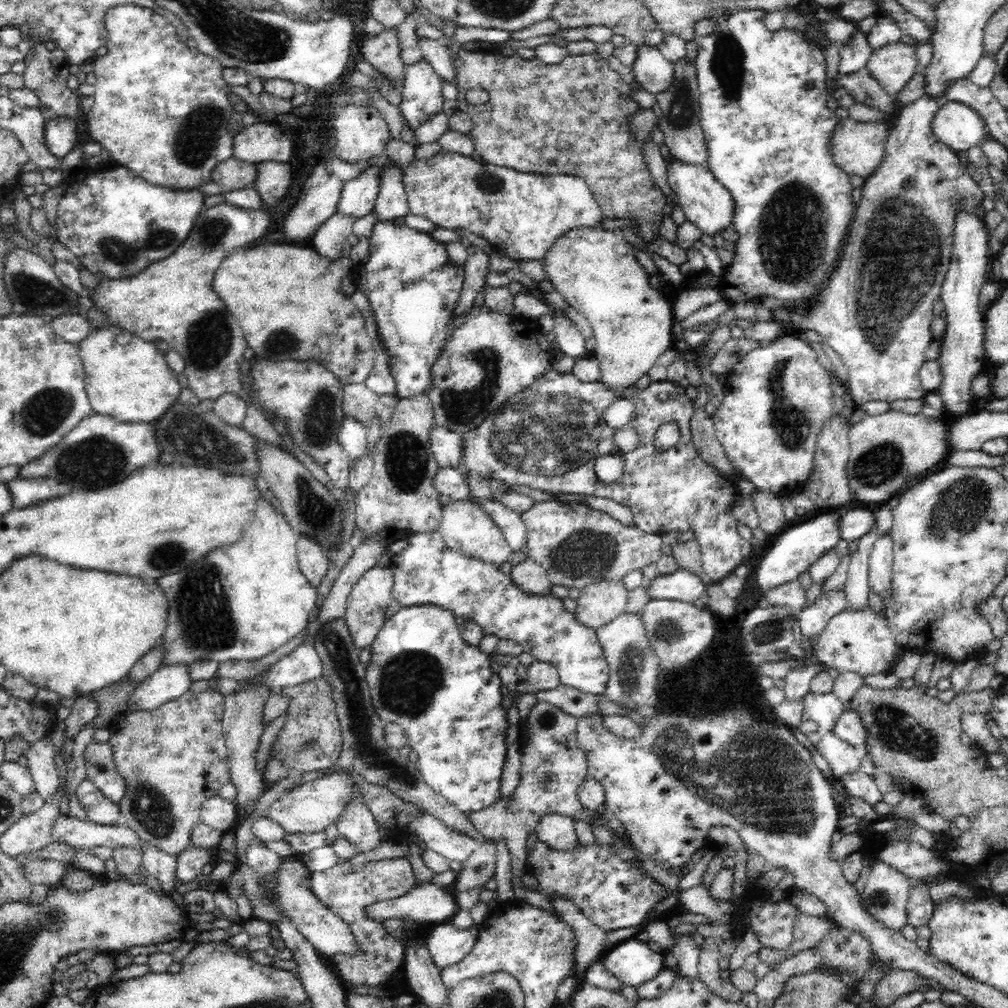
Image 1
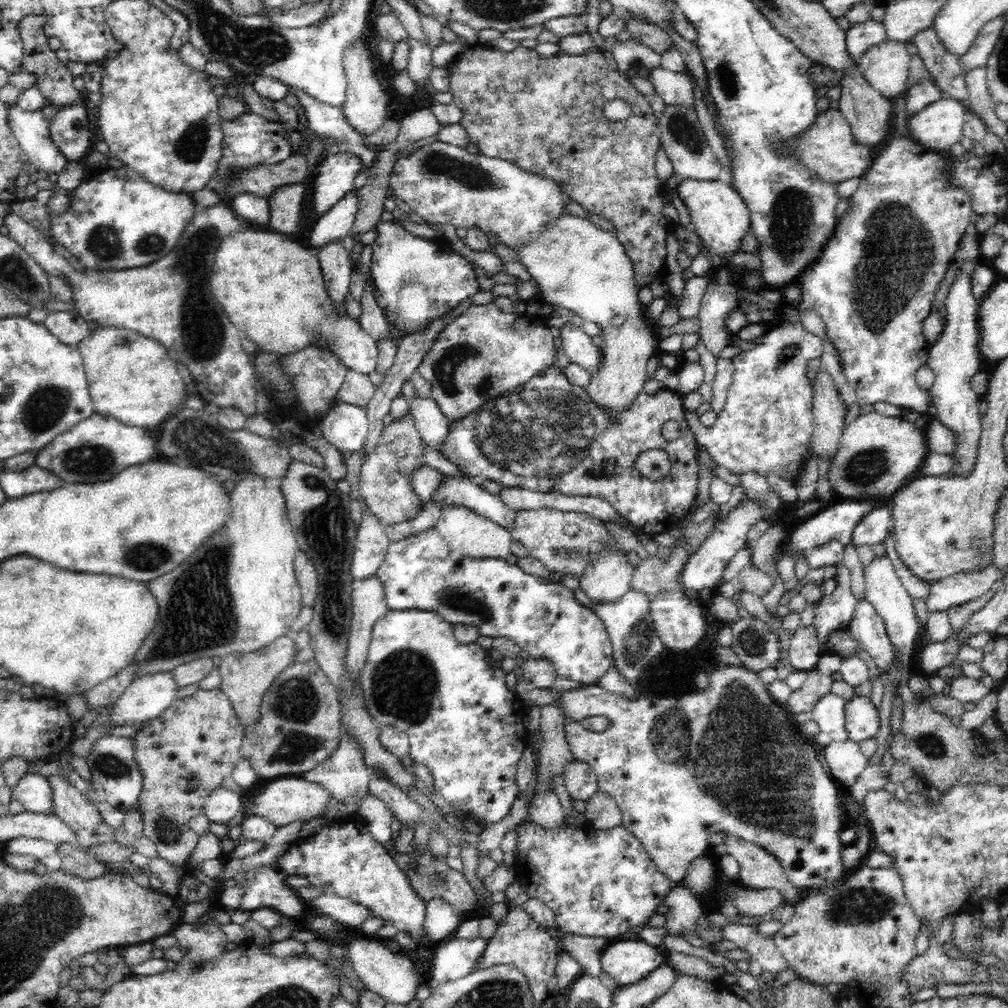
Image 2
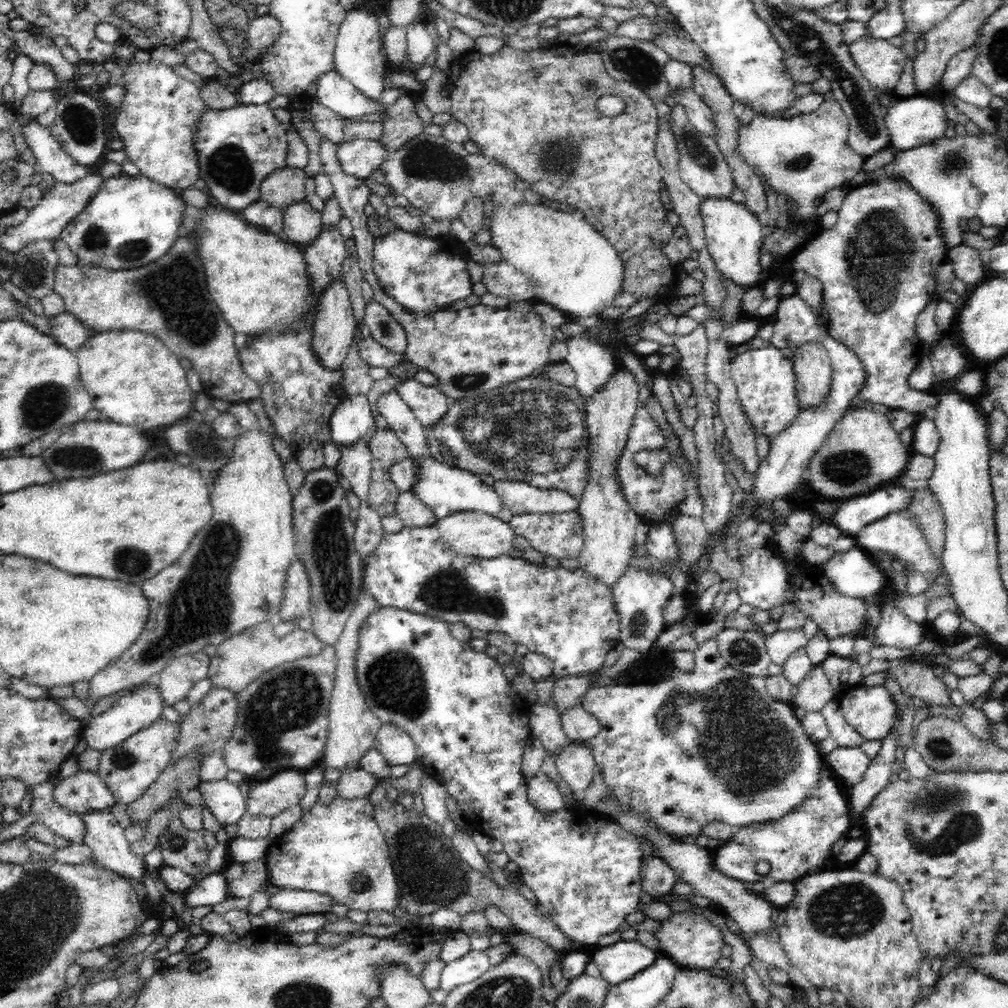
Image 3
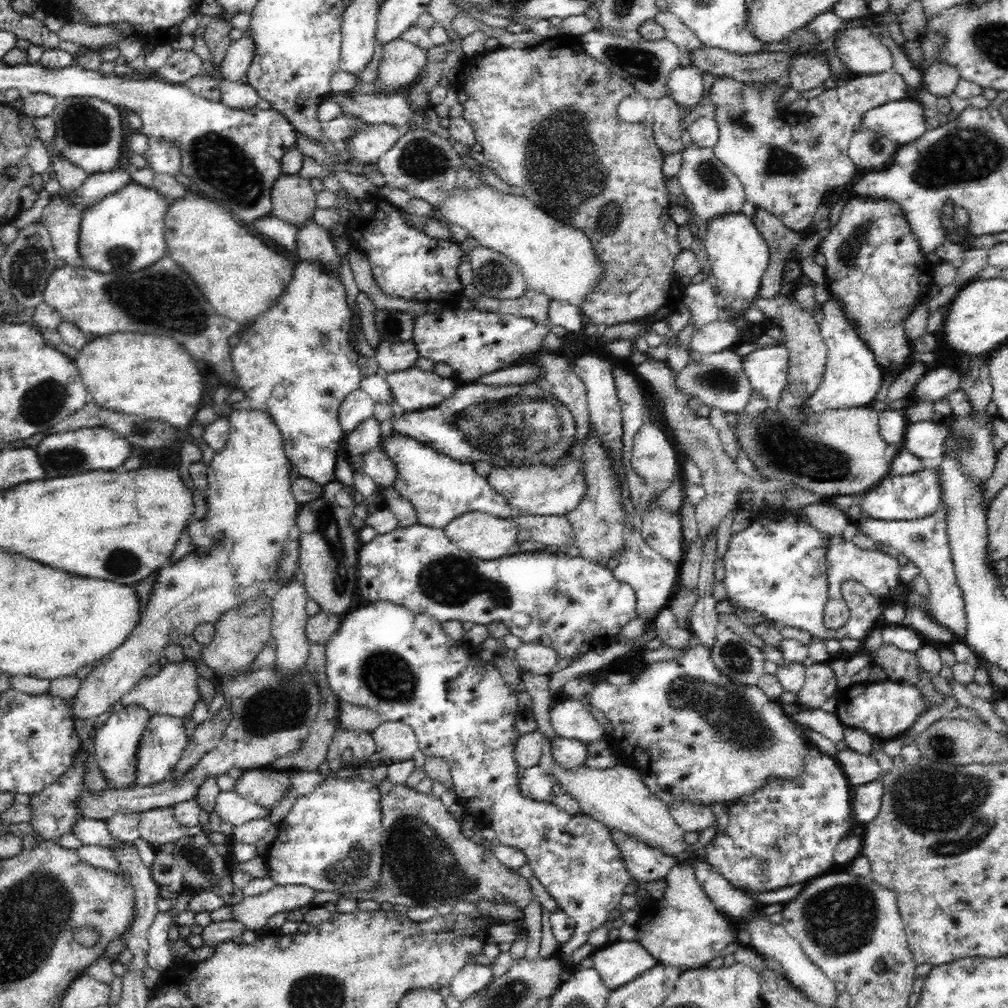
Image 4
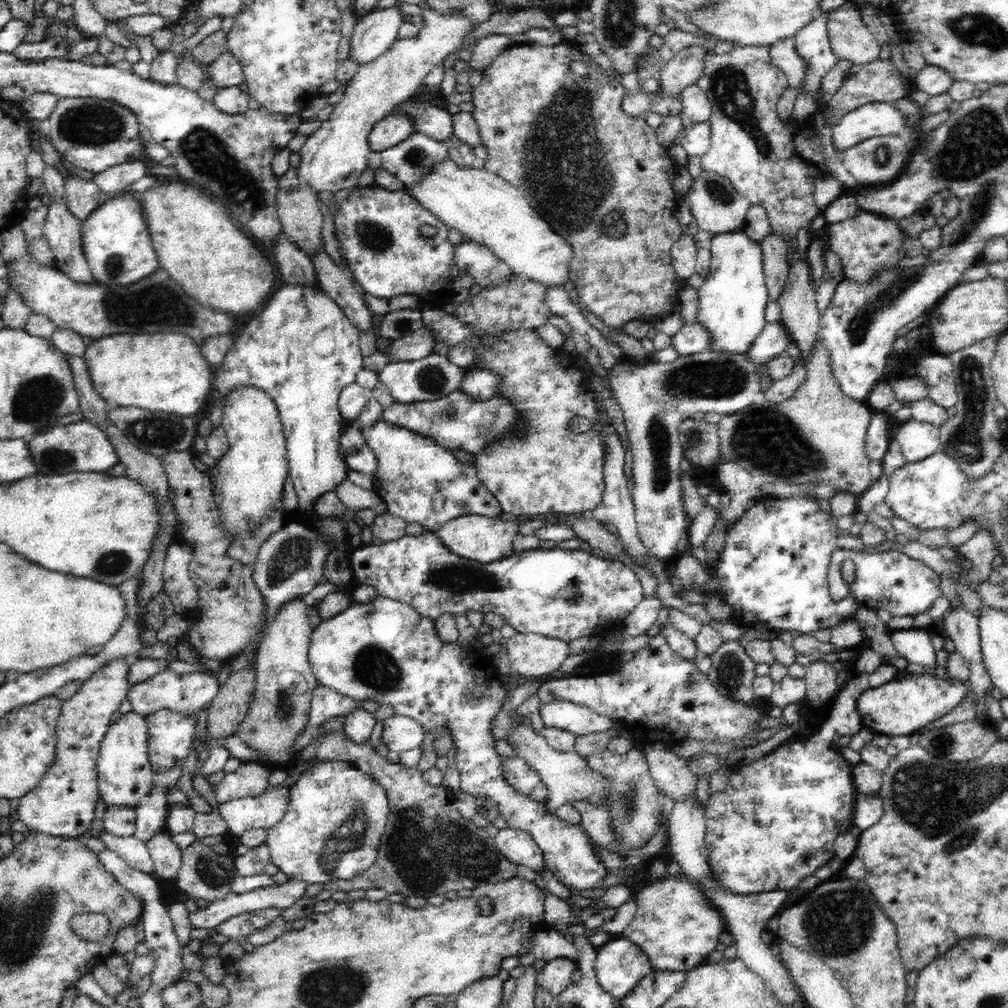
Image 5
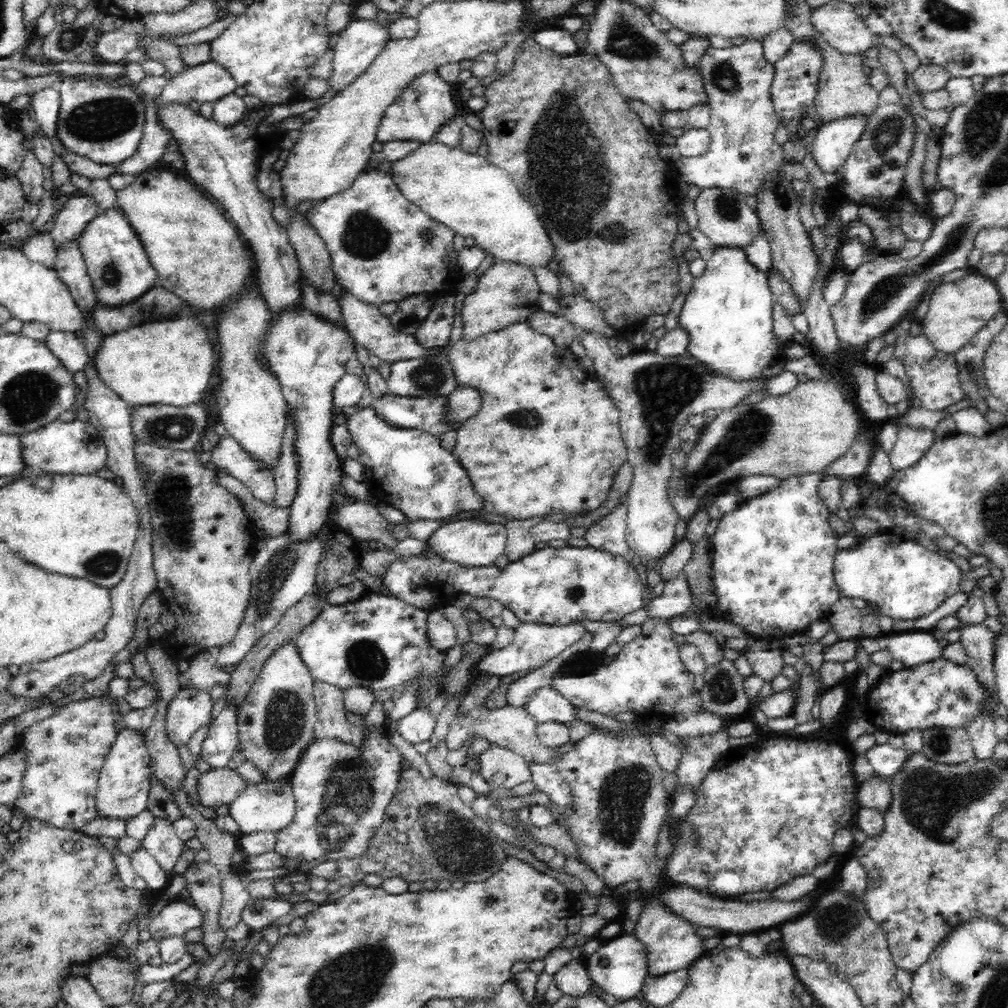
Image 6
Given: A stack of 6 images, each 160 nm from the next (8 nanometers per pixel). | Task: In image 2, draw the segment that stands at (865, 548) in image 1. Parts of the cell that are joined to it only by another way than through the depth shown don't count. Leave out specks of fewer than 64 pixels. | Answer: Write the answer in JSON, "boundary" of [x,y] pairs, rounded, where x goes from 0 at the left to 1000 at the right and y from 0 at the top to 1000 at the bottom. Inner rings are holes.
{"boundary":[[[859,592],[851,595],[841,620],[847,633],[853,636],[855,643],[868,655],[875,669],[889,663],[886,657],[886,641],[877,616]]]}

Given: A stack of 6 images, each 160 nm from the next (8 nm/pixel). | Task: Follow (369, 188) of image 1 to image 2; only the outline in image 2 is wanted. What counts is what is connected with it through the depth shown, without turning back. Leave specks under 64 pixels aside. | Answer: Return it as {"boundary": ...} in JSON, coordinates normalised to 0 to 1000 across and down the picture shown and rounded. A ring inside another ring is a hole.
{"boundary":[[[353,187],[347,188],[341,196],[311,222],[310,229],[307,230],[307,241],[312,248],[317,250],[317,246],[335,240],[347,231],[358,200],[357,190],[358,188]]]}

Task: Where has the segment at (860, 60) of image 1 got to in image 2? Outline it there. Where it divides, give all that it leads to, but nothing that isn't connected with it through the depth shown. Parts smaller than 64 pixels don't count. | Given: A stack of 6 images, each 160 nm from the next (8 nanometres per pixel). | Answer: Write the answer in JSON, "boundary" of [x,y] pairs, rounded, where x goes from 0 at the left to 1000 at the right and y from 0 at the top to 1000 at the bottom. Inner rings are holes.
{"boundary":[[[865,18],[855,24],[843,25],[838,30],[841,53],[844,53],[845,58],[848,58],[849,63],[865,45],[873,44],[880,39],[879,31],[879,24],[876,24],[876,21],[869,21]]]}

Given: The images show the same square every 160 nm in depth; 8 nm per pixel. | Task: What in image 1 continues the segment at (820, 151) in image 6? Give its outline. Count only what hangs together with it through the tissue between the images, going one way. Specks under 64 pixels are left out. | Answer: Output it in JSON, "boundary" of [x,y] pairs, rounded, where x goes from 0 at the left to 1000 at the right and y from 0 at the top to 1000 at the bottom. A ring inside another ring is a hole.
{"boundary":[[[944,100],[930,109],[925,135],[949,151],[972,144],[972,139],[984,137],[965,107]]]}

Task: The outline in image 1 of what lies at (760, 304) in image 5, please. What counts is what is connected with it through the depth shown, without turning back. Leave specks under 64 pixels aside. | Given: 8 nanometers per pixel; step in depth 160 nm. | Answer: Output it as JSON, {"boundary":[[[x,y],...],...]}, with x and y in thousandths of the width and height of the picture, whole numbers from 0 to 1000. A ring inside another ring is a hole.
{"boundary":[[[667,157],[662,159],[663,184],[669,189],[673,203],[680,211],[680,216],[691,224],[695,231],[708,234],[721,224],[726,224],[730,200],[700,166],[682,165]],[[725,222],[725,223],[724,223]]]}

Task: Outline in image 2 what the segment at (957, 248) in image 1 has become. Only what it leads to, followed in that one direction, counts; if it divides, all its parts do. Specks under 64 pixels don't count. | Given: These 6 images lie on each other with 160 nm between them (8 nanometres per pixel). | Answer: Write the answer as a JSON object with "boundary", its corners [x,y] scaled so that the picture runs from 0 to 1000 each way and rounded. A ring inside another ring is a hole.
{"boundary":[[[958,262],[958,264],[954,264],[952,268],[950,268],[950,272],[948,272],[948,278],[945,279],[942,287],[940,288],[940,292],[938,298],[938,307],[939,308],[938,313],[937,313],[937,327],[934,330],[933,335],[927,341],[923,341],[922,347],[919,349],[919,356],[921,363],[925,364],[925,367],[928,371],[927,381],[924,383],[922,387],[922,392],[925,396],[925,401],[929,404],[929,416],[931,416],[938,424],[940,424],[940,427],[945,431],[945,445],[941,448],[941,454],[943,454],[943,463],[941,464],[941,468],[938,470],[939,474],[962,474],[964,472],[964,468],[966,468],[967,458],[970,455],[970,442],[971,442],[971,435],[973,432],[973,427],[975,424],[974,420],[974,410],[972,410],[972,399],[970,399],[970,391],[968,391],[964,387],[964,382],[962,382],[962,377],[968,369],[972,368],[972,359],[974,359],[974,353],[972,353],[972,344],[969,343],[969,339],[971,339],[970,332],[970,323],[969,323],[969,306],[970,306],[970,298],[965,293],[964,290],[964,268],[966,268],[966,262]]]}

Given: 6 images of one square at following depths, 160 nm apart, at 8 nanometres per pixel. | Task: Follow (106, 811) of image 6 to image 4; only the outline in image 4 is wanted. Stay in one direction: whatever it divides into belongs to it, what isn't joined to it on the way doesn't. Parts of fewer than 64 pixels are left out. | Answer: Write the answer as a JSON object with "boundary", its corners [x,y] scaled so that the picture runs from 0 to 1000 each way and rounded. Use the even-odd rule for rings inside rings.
{"boundary":[[[121,701],[95,725],[90,739],[103,774],[111,774],[112,780],[114,780],[110,784],[125,784],[133,781],[137,776],[135,766],[137,766],[138,736],[147,720],[149,711],[149,705],[141,701]]]}

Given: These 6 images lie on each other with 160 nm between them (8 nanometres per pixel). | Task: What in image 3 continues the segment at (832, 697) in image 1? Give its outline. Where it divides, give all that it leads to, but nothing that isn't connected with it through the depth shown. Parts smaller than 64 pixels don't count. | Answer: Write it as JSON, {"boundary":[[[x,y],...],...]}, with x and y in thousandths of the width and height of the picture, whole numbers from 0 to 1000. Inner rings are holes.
{"boundary":[[[827,690],[813,705],[822,720],[822,730],[832,741],[852,741],[855,738],[855,729],[851,728],[834,708],[831,691]]]}

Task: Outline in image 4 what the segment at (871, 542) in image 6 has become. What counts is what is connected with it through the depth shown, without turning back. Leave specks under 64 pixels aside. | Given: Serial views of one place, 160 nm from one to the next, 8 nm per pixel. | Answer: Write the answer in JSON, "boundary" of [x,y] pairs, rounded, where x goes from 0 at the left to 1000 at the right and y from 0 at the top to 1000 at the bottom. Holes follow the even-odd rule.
{"boundary":[[[844,537],[835,538],[829,542],[824,542],[821,546],[820,577],[822,578],[822,595],[818,600],[817,619],[821,623],[833,623],[842,614],[842,604],[835,593],[835,579],[839,575],[847,575],[857,580],[864,591],[873,593],[880,602],[889,599],[900,599],[904,583],[892,574],[894,563],[891,554],[881,552],[875,546],[854,546]]]}

